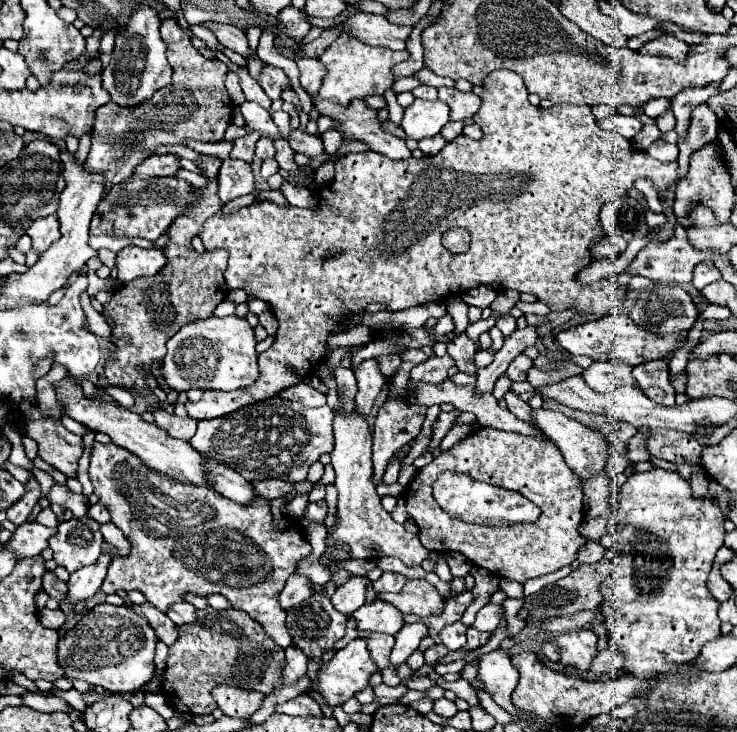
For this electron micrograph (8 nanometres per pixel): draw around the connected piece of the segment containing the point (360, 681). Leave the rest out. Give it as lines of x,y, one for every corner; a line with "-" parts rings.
354,639
344,649
336,651
324,669
316,673
316,683
310,683
304,693
316,691
330,707
336,707
364,689
368,685
368,677
374,671
378,671
378,667
370,659
366,641

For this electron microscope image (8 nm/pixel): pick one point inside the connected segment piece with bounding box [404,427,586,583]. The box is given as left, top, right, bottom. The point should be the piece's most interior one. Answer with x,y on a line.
532,466

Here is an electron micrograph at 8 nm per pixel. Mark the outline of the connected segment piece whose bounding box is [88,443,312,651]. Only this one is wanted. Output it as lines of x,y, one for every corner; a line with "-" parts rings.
94,443
88,475
94,485
94,493
100,495
100,503
108,507
112,523
120,527
126,539
132,543
132,555
128,557
120,557
116,547
108,543
102,545
102,551
112,551
114,557
102,583
104,593
116,593
120,589
138,589
144,593
148,603
152,603
160,611
168,611
172,603
182,601
186,591
200,597
220,593
228,601
234,601
234,607
246,611
252,619
256,619
280,649
286,651
290,647
292,641
288,629
284,627
286,613
278,603
278,595
284,589
288,575
296,571
300,559
304,559
312,551
300,527
294,525
298,523
298,519
274,519
270,511
270,501
262,497
258,497
256,503
242,505
232,503
210,487
198,487
192,483
180,483
178,479
168,479
168,475
144,467
144,463
136,459
136,455
124,451
114,443

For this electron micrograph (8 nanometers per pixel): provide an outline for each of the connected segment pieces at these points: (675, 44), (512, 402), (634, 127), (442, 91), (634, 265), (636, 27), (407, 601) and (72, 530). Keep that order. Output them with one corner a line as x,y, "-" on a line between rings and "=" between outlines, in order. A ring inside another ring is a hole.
660,35
652,41
648,41
646,45
642,45
642,49
638,53
644,55
660,55
660,57
670,57
670,59
686,59
690,51
690,45
686,45
684,41
680,41
674,35
=
508,391
508,393
506,393
506,403
508,403
508,409
510,409
518,419
524,419
526,423
532,423
532,425
536,427
536,423
534,423
534,419
532,419
532,407
530,407
526,401
522,401
516,393
=
612,113
612,115
608,115
604,121
600,119
598,125
600,125
604,131
622,135
622,137
626,137
626,139
632,139
632,137
642,129
640,119
636,119
636,117
624,117
624,115
620,115
620,113
=
440,87
438,89
438,99
448,103
450,107
450,121
464,121
476,115
480,109
480,97
474,93
462,93
454,87
=
676,225
676,233
672,239
664,241
664,243
648,243
638,255
636,259
630,263
630,269
636,273
636,275
642,275
642,277
648,277
652,281
658,281
658,283
676,283
676,285
682,285
682,283
690,283
692,281
692,271
698,263
704,263
704,261
712,261
716,255
720,255
718,251
694,251
694,247
688,243
688,237
686,237
686,229
=
614,5
612,15
618,19
618,27
626,37
634,37
634,35
642,35
646,31
652,31
660,21
656,19
648,19
644,15
636,15
632,11
628,11
622,5
=
408,579
400,593
378,595
378,599
386,603
394,603
394,607
398,607
402,615
414,613
422,617
440,615
444,611
444,601
446,601
438,593
438,589
424,579
=
88,517
70,519
58,525
58,533
48,541
50,549
54,551
56,565
64,567
68,573
78,571
80,567
96,563
100,557
102,533
100,525

